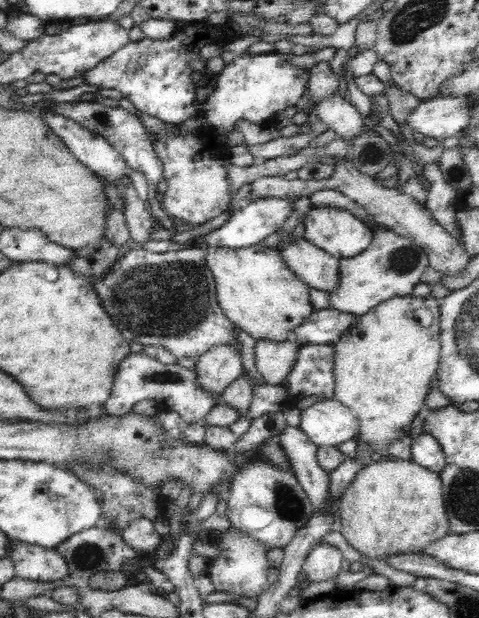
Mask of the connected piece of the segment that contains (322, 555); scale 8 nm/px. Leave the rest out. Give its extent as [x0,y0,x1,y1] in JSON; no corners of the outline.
[301,543,344,582]

